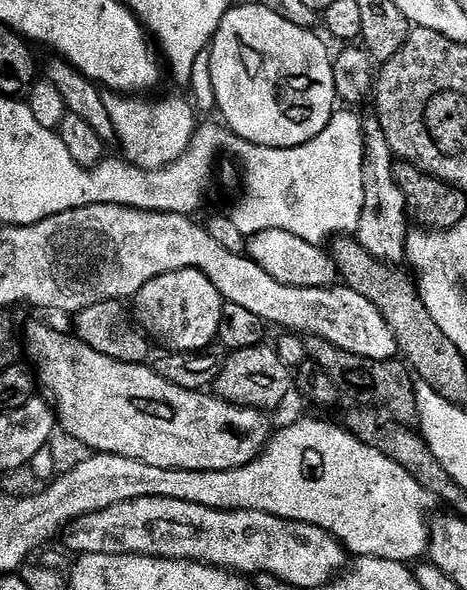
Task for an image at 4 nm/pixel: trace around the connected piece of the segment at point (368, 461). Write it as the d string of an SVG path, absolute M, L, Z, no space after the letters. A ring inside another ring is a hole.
M348 428L341 435L345 435L349 443L337 443L333 435L325 435L325 443L293 443L293 439L281 443L281 430L276 430L262 453L247 466L235 470L201 471L205 499L193 499L191 503L222 511L271 513L280 519L313 524L336 536L354 556L391 560L393 555L405 551L405 547L401 547L401 523L393 523L393 519L405 515L405 503L409 503L409 511L417 515L417 523L423 523L421 531L430 531L419 497L424 494L424 487L401 463L356 438Z

